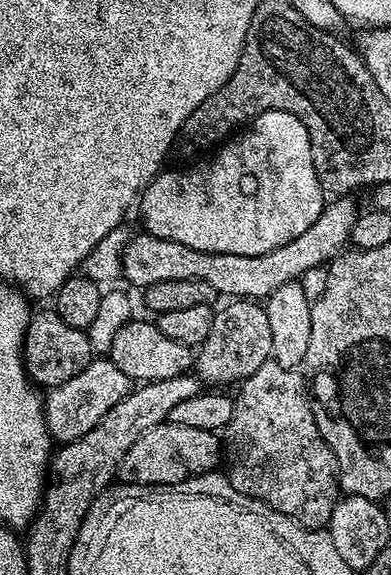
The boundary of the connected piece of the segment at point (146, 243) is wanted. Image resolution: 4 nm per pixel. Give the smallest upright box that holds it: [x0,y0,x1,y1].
[122,196,360,300]

